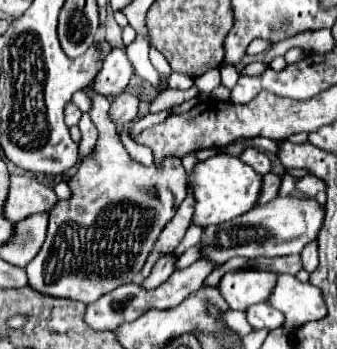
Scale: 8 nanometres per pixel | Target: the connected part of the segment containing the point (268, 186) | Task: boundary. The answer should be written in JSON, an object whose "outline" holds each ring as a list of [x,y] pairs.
{"outline":[[[271,172],[271,174],[263,176],[263,198],[259,198],[259,202],[265,204],[265,202],[277,198],[277,194],[279,194],[279,186],[281,186],[281,178],[279,178],[277,174]]]}

